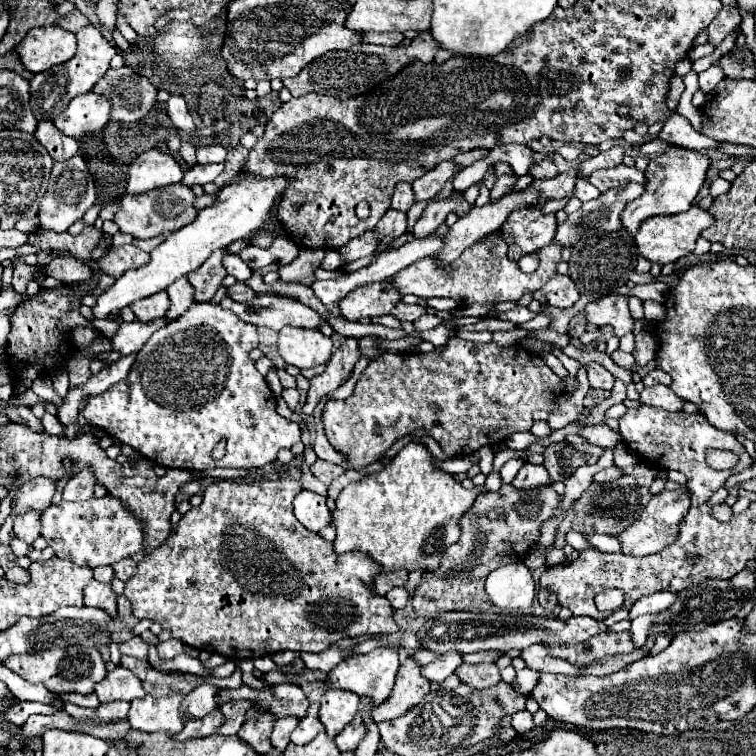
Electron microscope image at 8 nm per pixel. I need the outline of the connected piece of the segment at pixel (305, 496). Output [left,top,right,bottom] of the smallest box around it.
[294,489,330,533]

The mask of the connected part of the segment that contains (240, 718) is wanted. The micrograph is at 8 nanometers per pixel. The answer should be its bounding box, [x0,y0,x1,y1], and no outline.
[218,701,252,735]

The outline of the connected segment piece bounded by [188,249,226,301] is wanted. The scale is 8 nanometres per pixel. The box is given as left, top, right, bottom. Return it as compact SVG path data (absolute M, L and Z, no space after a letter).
M226 249L214 251L214 255L210 255L210 259L206 259L202 267L198 267L194 273L188 275L188 281L194 287L196 301L210 301L214 293L220 289L220 283L226 277L226 269L222 267L224 255L226 255Z

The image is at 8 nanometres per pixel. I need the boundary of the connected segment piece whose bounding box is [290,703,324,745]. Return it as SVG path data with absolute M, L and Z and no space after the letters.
M310 703L308 707L308 715L298 723L298 727L292 731L292 743L294 745L306 745L310 743L318 733L324 731L322 723L318 721L318 709L320 705L318 703Z

